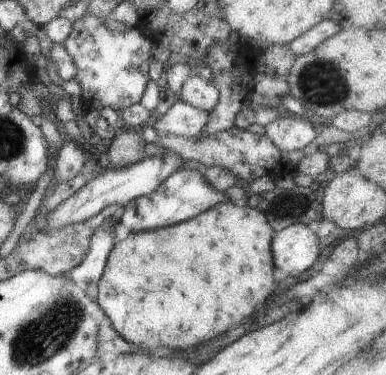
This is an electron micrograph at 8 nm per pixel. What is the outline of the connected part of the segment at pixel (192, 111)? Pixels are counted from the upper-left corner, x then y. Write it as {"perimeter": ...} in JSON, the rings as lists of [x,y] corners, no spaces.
{"perimeter":[[[177,99],[164,114],[157,116],[152,125],[155,131],[156,142],[158,136],[168,134],[191,138],[200,133],[204,123],[208,119],[209,112],[195,108]]]}

